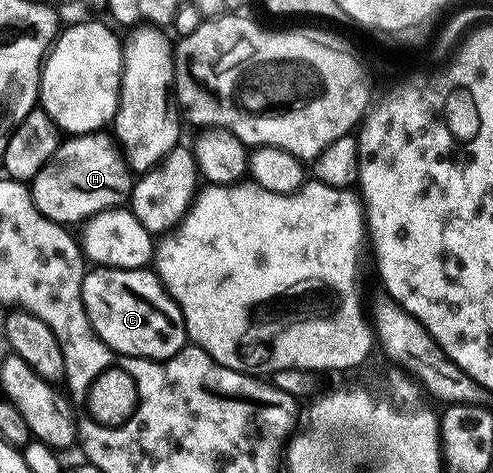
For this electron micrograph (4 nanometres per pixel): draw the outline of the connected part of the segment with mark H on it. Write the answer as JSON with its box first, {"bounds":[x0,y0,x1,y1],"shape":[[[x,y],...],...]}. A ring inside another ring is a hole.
{"bounds":[30,130,134,226],"shape":[[[101,130],[69,135],[48,164],[30,181],[30,187],[32,201],[41,214],[59,224],[73,226],[96,212],[127,205],[133,183],[134,173],[119,143]]]}

